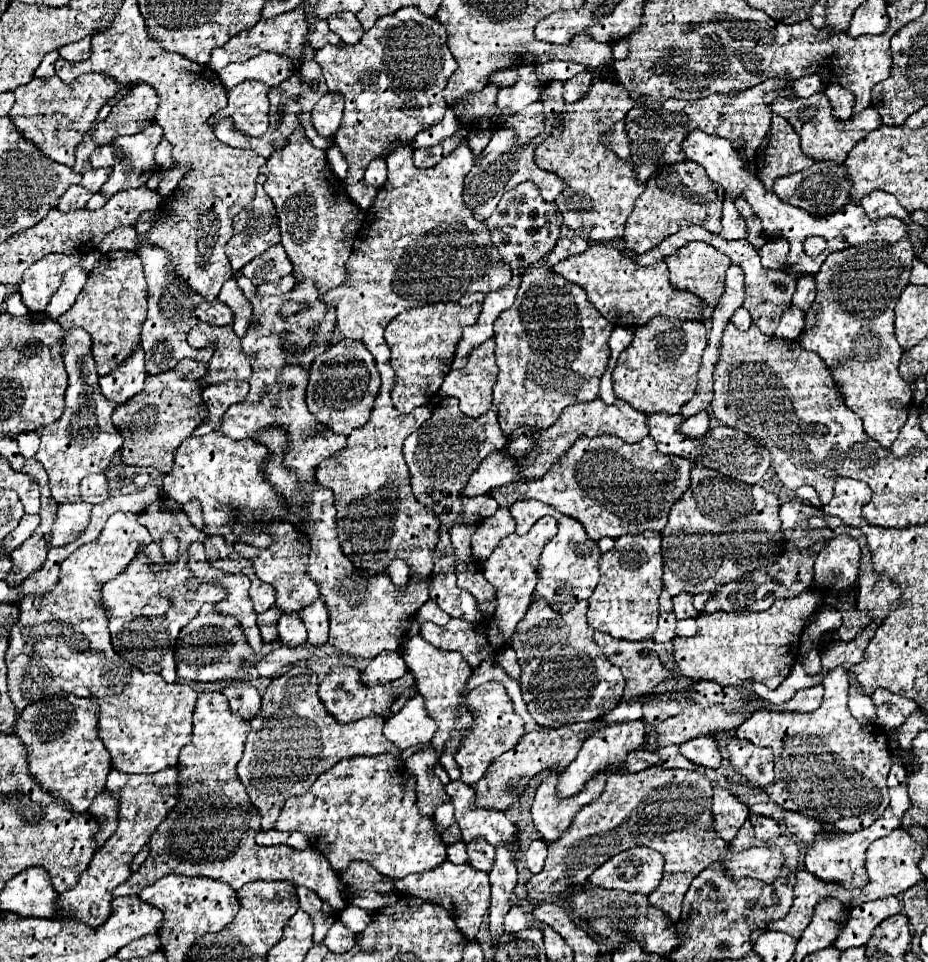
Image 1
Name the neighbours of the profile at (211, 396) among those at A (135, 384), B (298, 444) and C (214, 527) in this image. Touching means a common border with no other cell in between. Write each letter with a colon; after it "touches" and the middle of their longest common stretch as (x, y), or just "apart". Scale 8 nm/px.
A: apart
B: touches (233, 403)
C: touches (205, 434)

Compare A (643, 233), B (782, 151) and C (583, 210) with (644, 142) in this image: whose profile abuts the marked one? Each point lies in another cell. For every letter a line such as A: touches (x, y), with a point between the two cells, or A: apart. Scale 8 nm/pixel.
A: touches (665, 167)
B: touches (764, 137)
C: touches (634, 174)

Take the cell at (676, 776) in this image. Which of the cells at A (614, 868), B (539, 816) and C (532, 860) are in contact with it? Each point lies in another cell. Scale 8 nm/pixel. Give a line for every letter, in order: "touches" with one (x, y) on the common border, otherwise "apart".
A: touches (629, 848)
B: touches (581, 809)
C: touches (544, 861)

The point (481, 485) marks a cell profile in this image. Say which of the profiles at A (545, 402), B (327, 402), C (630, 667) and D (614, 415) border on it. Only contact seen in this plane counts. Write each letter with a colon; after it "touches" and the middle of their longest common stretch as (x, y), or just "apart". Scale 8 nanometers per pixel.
A: apart
B: apart
C: apart
D: touches (514, 463)

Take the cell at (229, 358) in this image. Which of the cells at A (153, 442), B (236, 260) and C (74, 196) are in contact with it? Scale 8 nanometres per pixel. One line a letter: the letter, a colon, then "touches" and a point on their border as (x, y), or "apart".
A: touches (201, 376)
B: apart
C: apart

